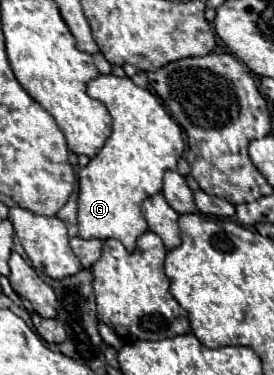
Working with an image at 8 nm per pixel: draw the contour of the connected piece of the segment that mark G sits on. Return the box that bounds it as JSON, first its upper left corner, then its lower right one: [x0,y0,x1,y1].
[79,75,185,253]

